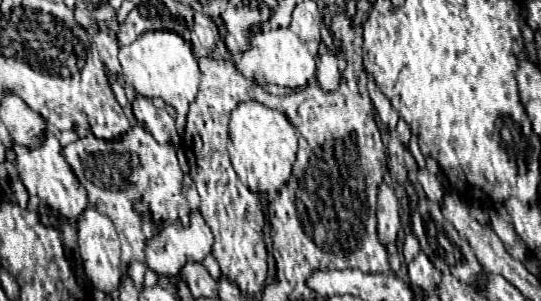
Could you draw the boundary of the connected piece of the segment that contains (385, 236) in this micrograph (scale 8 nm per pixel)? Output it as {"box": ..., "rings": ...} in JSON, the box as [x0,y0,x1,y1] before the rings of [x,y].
{"box":[377,182,401,244],"rings":[[[383,182],[379,186],[379,202],[377,202],[377,230],[383,244],[395,242],[397,238],[401,226],[399,210],[400,204],[393,186]]]}

